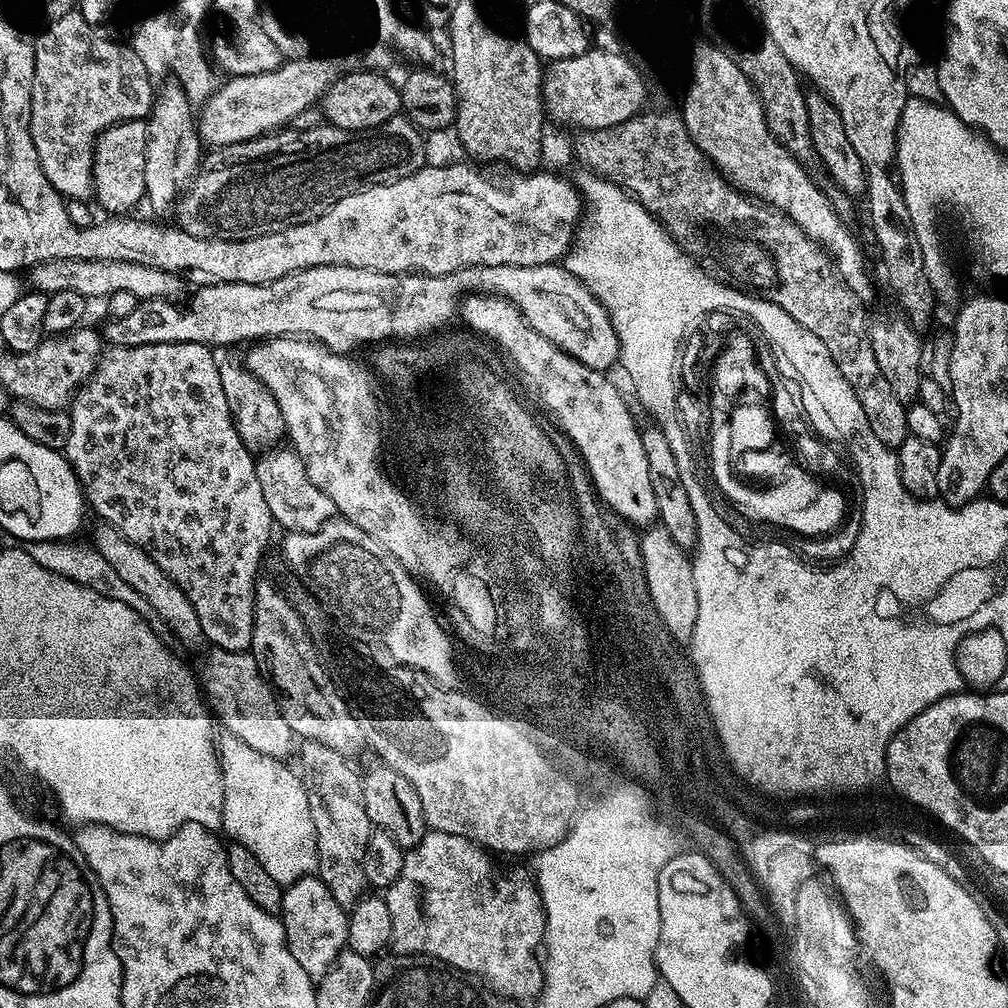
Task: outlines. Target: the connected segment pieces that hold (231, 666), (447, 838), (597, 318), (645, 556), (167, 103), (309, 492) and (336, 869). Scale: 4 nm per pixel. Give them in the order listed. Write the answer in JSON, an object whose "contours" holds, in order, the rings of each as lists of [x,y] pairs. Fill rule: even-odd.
{"contours":[[[[212,648],[209,653],[204,660],[202,692],[207,697],[206,704],[211,715],[224,723],[223,731],[234,734],[234,738],[258,750],[258,754],[287,761],[288,755],[294,752],[294,733],[286,718],[282,718],[272,687],[258,670],[258,662],[252,657],[251,651],[231,652]]],[[[429,830],[418,842],[418,846],[407,849],[402,862],[402,874],[394,883],[386,889],[386,899],[390,910],[390,922],[392,923],[391,951],[397,956],[426,956],[434,960],[441,960],[458,970],[471,974],[473,977],[482,978],[494,992],[507,996],[509,1000],[523,1002],[531,1001],[540,995],[540,989],[544,986],[544,974],[542,971],[542,960],[538,953],[544,943],[544,904],[540,900],[540,892],[536,889],[531,879],[523,880],[520,876],[503,876],[498,869],[492,865],[493,857],[489,855],[480,845],[473,840],[468,840],[458,834],[446,834],[445,832],[434,832]]],[[[557,262],[555,264],[543,264],[542,266],[474,266],[473,268],[460,268],[456,272],[451,272],[445,276],[426,276],[422,272],[399,272],[398,274],[386,274],[385,272],[375,272],[373,268],[359,268],[358,266],[314,266],[306,270],[298,270],[294,274],[286,274],[282,278],[278,278],[269,284],[219,284],[218,286],[206,286],[205,288],[197,287],[196,292],[192,296],[192,301],[189,302],[185,308],[179,308],[176,302],[172,300],[142,300],[134,307],[134,310],[125,317],[118,317],[116,319],[109,319],[108,325],[102,328],[102,336],[109,345],[117,348],[133,348],[134,346],[154,346],[155,344],[177,344],[178,342],[194,342],[195,344],[207,344],[209,346],[217,346],[216,344],[240,344],[243,340],[247,342],[259,342],[265,338],[274,336],[295,336],[297,338],[307,338],[316,341],[318,344],[324,345],[332,352],[337,354],[352,354],[355,353],[355,348],[360,348],[363,344],[370,344],[369,346],[379,345],[381,342],[412,342],[417,338],[424,338],[437,330],[443,329],[448,323],[447,320],[457,315],[458,301],[465,294],[487,294],[490,296],[501,296],[503,300],[509,300],[511,304],[520,309],[521,314],[526,318],[526,322],[530,322],[530,326],[534,326],[534,330],[538,330],[538,334],[542,334],[542,338],[546,338],[550,342],[554,342],[554,346],[558,346],[566,354],[570,354],[570,358],[578,358],[578,362],[582,362],[582,366],[590,366],[590,370],[598,370],[602,373],[607,373],[608,368],[616,368],[620,359],[620,343],[618,342],[618,334],[611,325],[611,320],[608,317],[607,310],[603,308],[602,302],[598,300],[579,280],[574,274],[564,268],[563,263]]],[[[659,526],[643,529],[639,537],[646,586],[663,627],[676,642],[691,641],[694,634],[694,622],[698,616],[698,590],[694,586],[694,574],[689,553],[666,530]]],[[[171,82],[155,93],[152,110],[146,117],[148,145],[146,146],[146,186],[144,195],[156,212],[173,211],[178,197],[191,184],[202,163],[202,141],[197,113],[192,113],[193,101],[178,82]]],[[[269,447],[256,460],[256,474],[258,486],[262,488],[262,498],[266,498],[266,506],[270,506],[272,519],[279,527],[281,524],[284,530],[313,532],[337,515],[334,502],[330,502],[330,498],[326,498],[326,494],[322,494],[322,490],[314,486],[314,482],[310,482],[304,461],[291,447]]],[[[301,739],[298,744],[298,756],[300,752],[300,764],[304,767],[302,779],[306,798],[310,802],[310,818],[314,818],[314,830],[316,831],[316,845],[318,846],[318,875],[322,883],[334,894],[338,903],[351,906],[365,895],[369,887],[368,875],[364,869],[364,859],[368,843],[374,831],[372,819],[366,814],[366,806],[362,798],[361,773],[351,768],[349,757],[338,754],[338,750],[330,750],[317,740]]]]}

